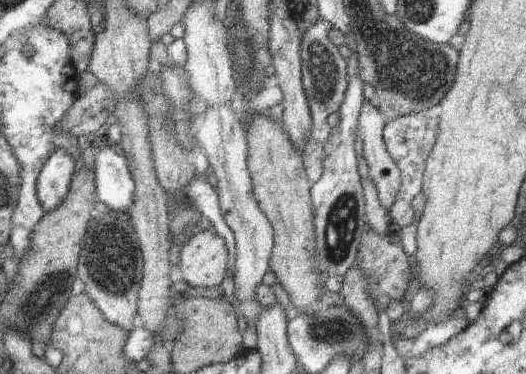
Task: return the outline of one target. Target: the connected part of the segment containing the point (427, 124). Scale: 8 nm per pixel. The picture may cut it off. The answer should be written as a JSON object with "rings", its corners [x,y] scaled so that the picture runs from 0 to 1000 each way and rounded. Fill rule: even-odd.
{"rings":[[[800,297],[743,313],[730,332],[726,366],[732,377],[736,406],[755,441],[762,473],[759,513],[755,513],[751,540],[738,561],[738,572],[749,596],[759,599],[764,612],[787,594],[781,535],[802,513],[802,481],[810,433],[827,390],[827,364],[831,364],[831,353],[835,353],[835,342],[831,342],[831,316],[816,316],[804,307]]]}

